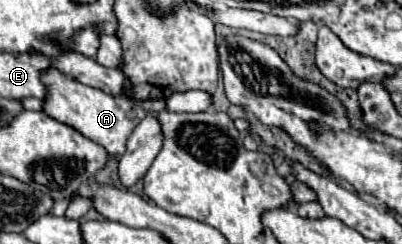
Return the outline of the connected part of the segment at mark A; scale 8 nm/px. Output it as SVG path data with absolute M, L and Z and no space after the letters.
M44 69L40 73L40 79L46 87L44 97L44 113L64 125L70 125L72 129L80 131L90 141L102 145L112 155L122 155L124 145L132 133L132 129L146 117L146 109L132 99L120 97L120 95L108 95L100 89L88 87L84 83L78 83L76 79L60 73L58 69Z

